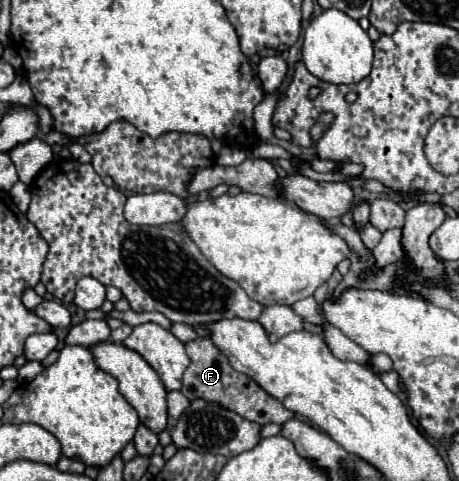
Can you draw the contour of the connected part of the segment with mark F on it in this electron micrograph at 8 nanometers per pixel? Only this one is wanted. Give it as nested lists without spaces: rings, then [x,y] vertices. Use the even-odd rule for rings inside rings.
[[[197,337],[189,343],[185,343],[185,349],[187,349],[187,355],[191,357],[191,365],[187,367],[185,375],[183,375],[183,387],[181,387],[181,393],[187,397],[187,399],[207,399],[207,401],[215,401],[235,413],[239,413],[243,419],[247,421],[255,421],[259,425],[267,425],[267,423],[279,423],[283,425],[285,421],[293,419],[295,415],[285,409],[275,397],[271,397],[267,391],[263,391],[255,381],[251,381],[247,375],[243,373],[237,373],[225,355],[221,355],[217,351],[217,347],[211,343],[211,339],[203,339],[203,337]]]

